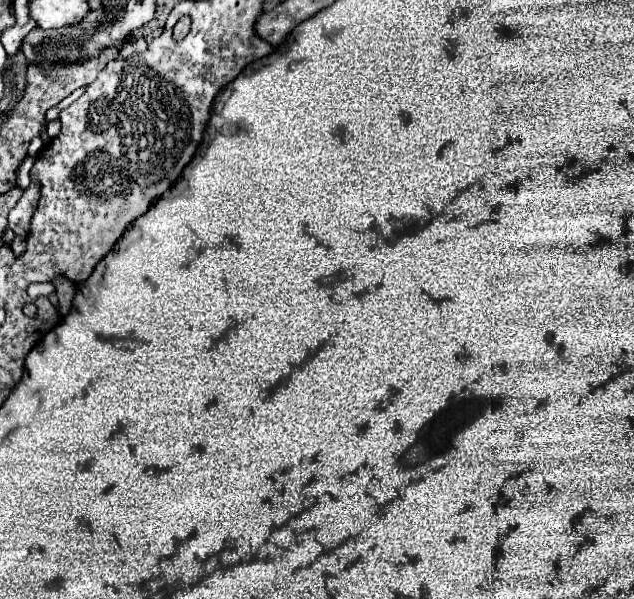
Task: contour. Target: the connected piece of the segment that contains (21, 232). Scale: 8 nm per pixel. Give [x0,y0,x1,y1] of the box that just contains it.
[9,183,39,237]

